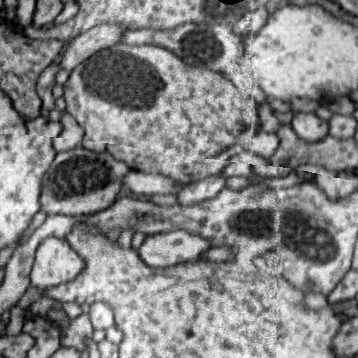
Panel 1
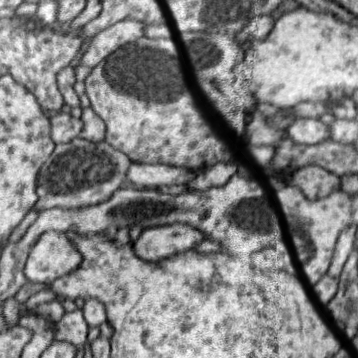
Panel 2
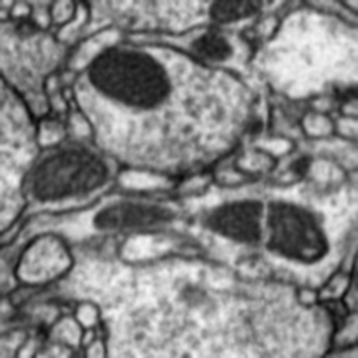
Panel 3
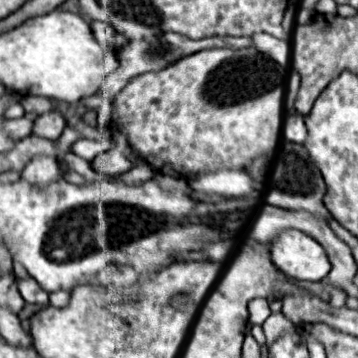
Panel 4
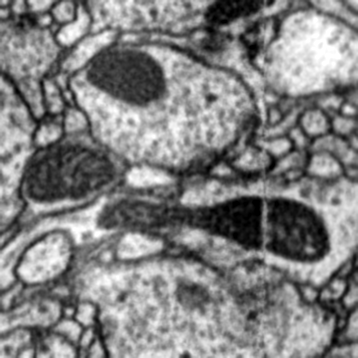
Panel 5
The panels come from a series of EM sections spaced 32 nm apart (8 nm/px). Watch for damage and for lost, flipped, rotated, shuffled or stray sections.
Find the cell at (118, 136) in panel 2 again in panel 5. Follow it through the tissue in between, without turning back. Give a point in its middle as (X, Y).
(153, 103)

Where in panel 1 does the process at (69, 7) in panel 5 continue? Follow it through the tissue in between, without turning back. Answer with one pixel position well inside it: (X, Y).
(48, 7)

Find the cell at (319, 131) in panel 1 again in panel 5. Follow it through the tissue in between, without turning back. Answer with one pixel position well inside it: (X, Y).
(313, 122)

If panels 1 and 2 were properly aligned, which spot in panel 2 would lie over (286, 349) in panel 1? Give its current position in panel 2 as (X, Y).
(288, 341)

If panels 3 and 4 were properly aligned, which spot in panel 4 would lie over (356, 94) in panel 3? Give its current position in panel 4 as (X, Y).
(8, 96)

